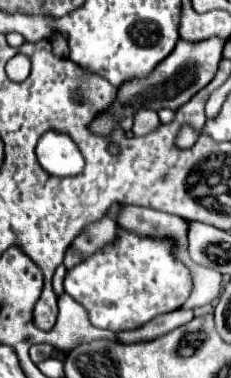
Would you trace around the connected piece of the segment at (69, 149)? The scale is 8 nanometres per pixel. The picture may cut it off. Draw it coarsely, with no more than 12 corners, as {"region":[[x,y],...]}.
{"region":[[55,131],[37,143],[37,159],[51,175],[77,175],[83,155]]}

